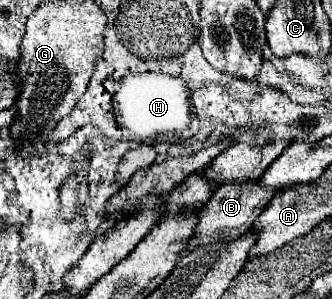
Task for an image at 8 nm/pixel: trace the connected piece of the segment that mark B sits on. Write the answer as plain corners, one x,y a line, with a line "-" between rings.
256,183
220,185
218,191
214,191
212,197
206,201
206,211
198,215
198,231
194,231
194,239
190,239
190,247
186,247
186,251
198,249
206,243
230,243
230,239
244,235
274,195
274,191
266,191

